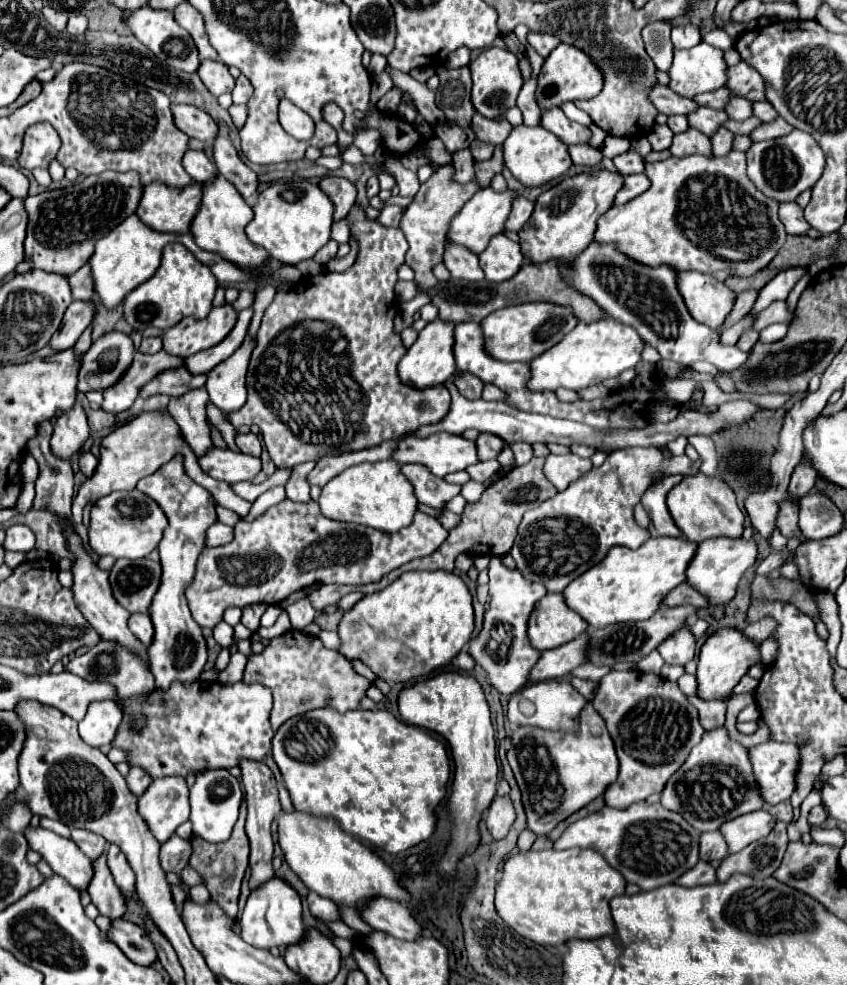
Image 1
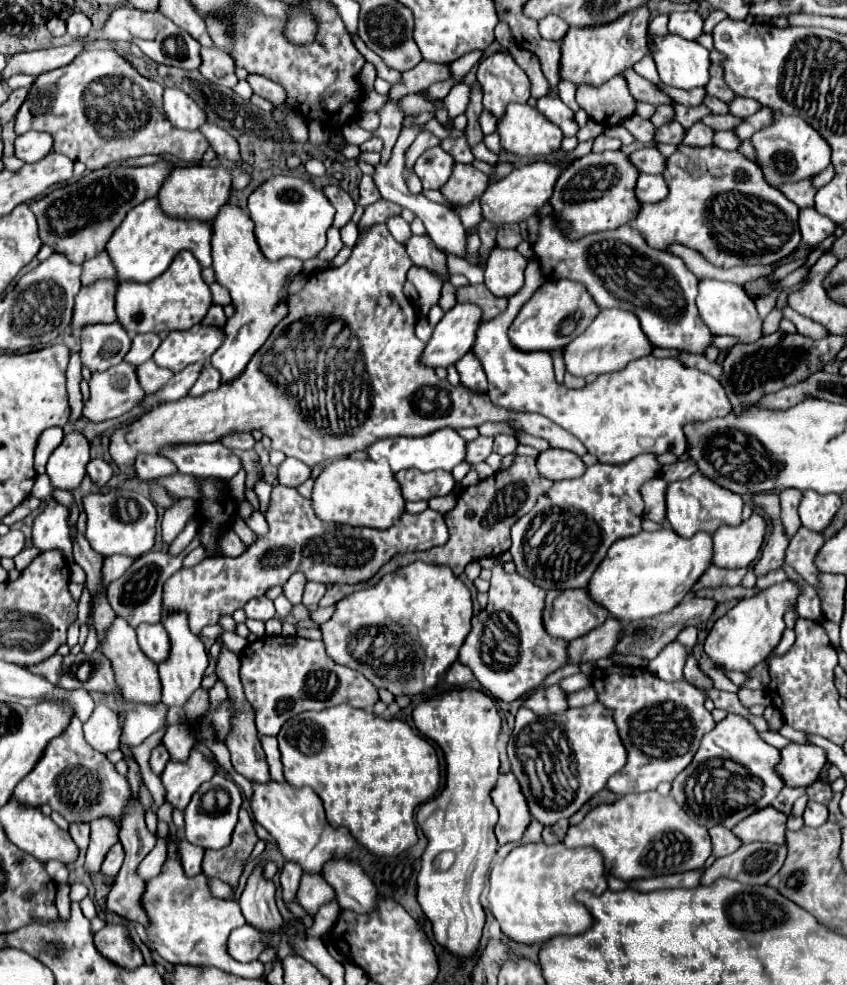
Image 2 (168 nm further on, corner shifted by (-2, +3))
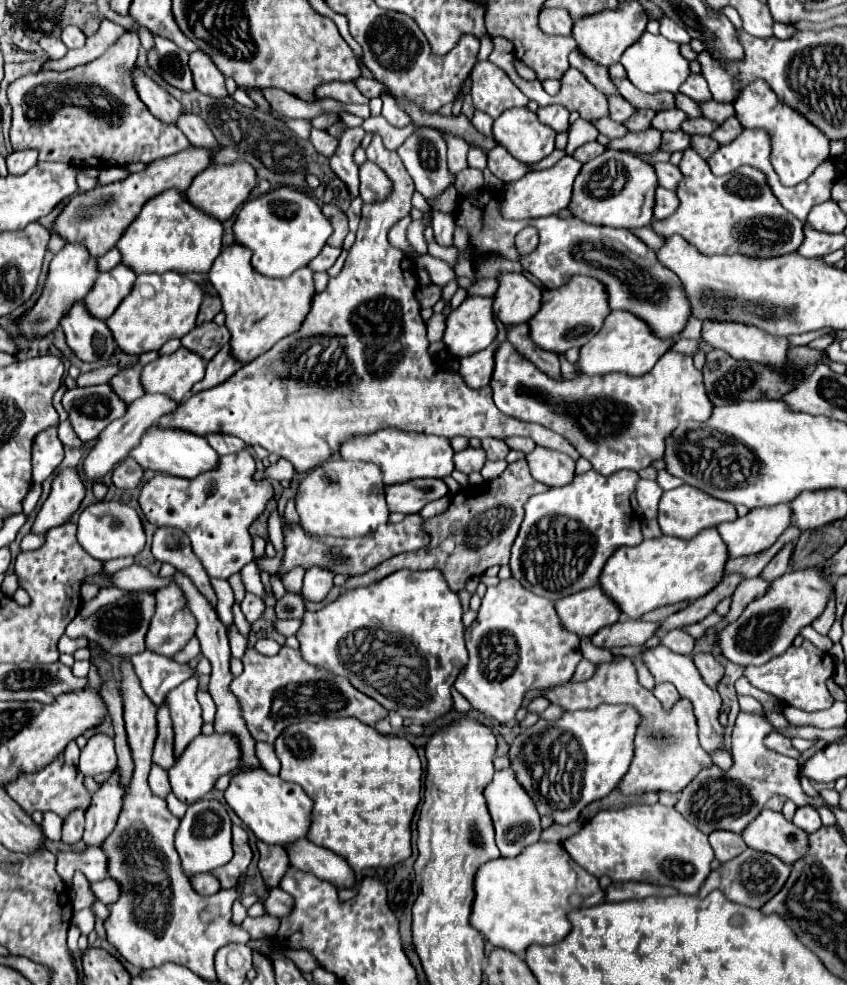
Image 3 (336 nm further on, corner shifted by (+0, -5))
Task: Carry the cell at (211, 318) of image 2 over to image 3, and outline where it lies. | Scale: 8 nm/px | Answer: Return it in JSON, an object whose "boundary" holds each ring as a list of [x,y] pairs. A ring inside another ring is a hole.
{"boundary":[[[203,322],[189,334],[185,334],[185,338],[181,338],[181,344],[185,348],[197,352],[205,360],[211,360],[217,354],[217,350],[221,350],[227,342],[229,342],[227,328],[217,326],[215,322]]]}

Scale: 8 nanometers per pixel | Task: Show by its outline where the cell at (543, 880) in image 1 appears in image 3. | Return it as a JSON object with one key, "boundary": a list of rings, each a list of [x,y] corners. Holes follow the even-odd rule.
{"boundary":[[[535,842],[527,846],[515,858],[495,858],[479,868],[475,874],[475,902],[471,912],[471,924],[495,946],[503,950],[511,950],[515,954],[527,950],[531,944],[557,944],[571,932],[571,922],[567,914],[575,908],[595,906],[605,900],[605,892],[601,890],[597,878],[585,868],[581,868],[575,860],[569,858],[565,848],[557,842]]]}

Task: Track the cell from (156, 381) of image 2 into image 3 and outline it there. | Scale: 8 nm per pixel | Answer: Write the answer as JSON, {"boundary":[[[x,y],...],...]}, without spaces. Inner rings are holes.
{"boundary":[[[127,368],[113,376],[111,380],[113,388],[117,388],[117,394],[129,404],[141,396],[145,396],[145,388],[141,384],[141,374],[135,368]]]}

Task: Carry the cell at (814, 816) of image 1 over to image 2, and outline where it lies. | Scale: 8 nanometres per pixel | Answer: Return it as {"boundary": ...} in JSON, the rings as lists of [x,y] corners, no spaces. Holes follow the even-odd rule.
{"boundary":[[[809,800],[805,814],[803,814],[803,820],[805,820],[805,826],[811,826],[811,828],[825,824],[827,822],[827,806]]]}

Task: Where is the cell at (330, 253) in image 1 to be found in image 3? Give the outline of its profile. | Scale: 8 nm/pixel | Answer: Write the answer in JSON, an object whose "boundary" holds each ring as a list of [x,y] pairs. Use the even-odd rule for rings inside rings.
{"boundary":[[[325,244],[323,250],[319,252],[319,256],[309,262],[309,268],[315,270],[315,272],[325,272],[327,268],[331,268],[335,264],[335,260],[337,260],[339,254],[341,254],[341,248],[333,248],[333,246]]]}

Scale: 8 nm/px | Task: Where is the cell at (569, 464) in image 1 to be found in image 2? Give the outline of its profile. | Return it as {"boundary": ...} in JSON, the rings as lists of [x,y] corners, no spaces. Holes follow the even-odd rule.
{"boundary":[[[549,448],[545,452],[541,452],[537,456],[537,470],[557,482],[557,480],[565,480],[565,478],[579,478],[585,472],[585,464],[579,456],[575,456],[569,450],[561,450],[561,448]]]}

